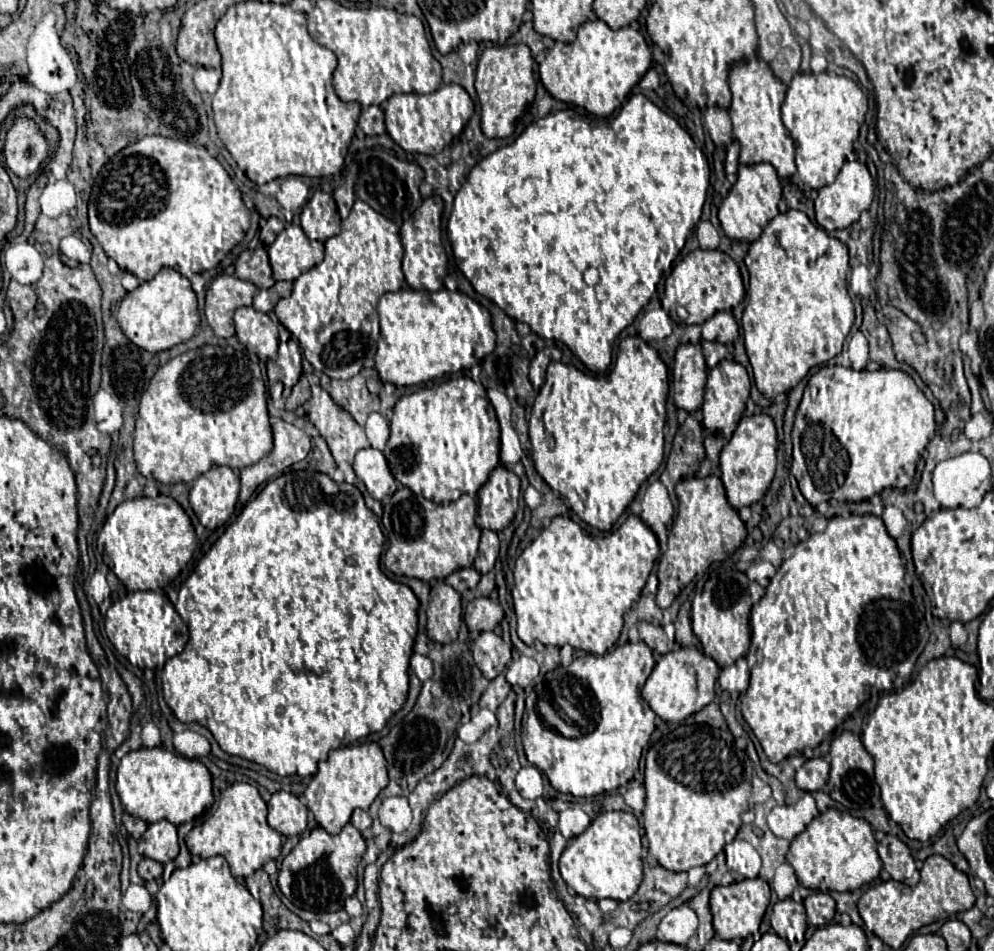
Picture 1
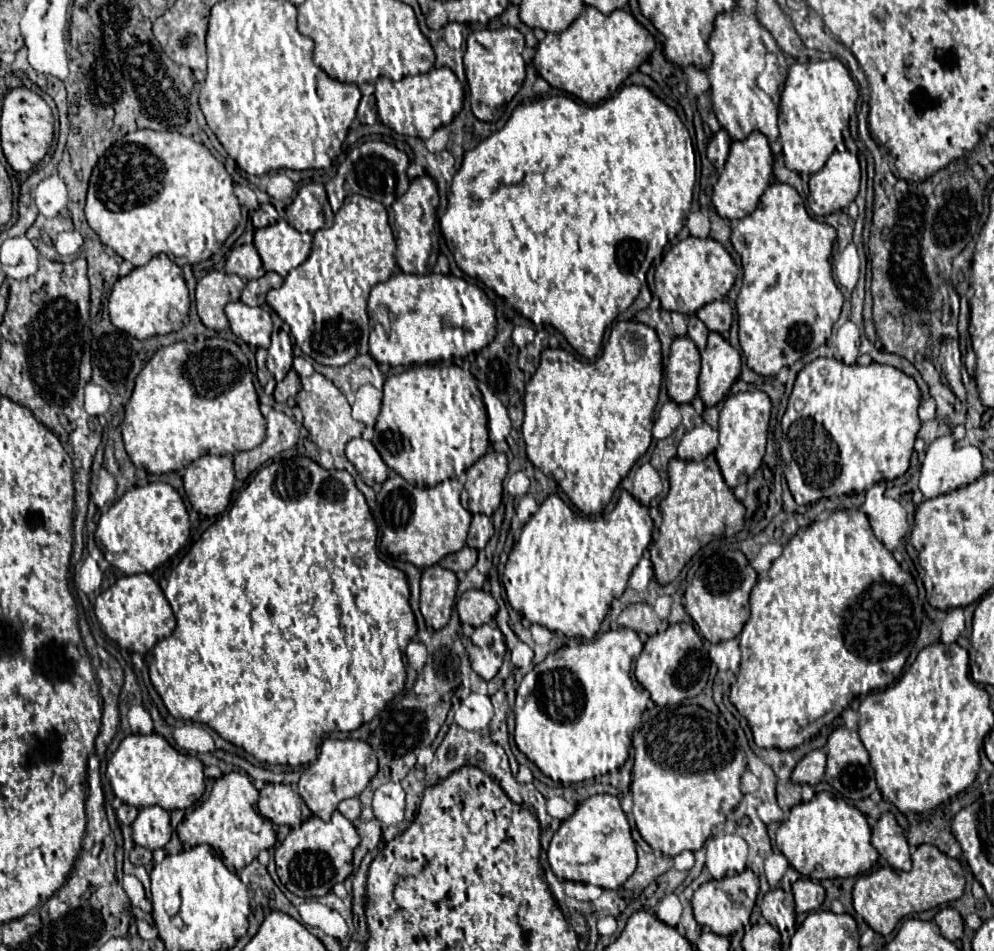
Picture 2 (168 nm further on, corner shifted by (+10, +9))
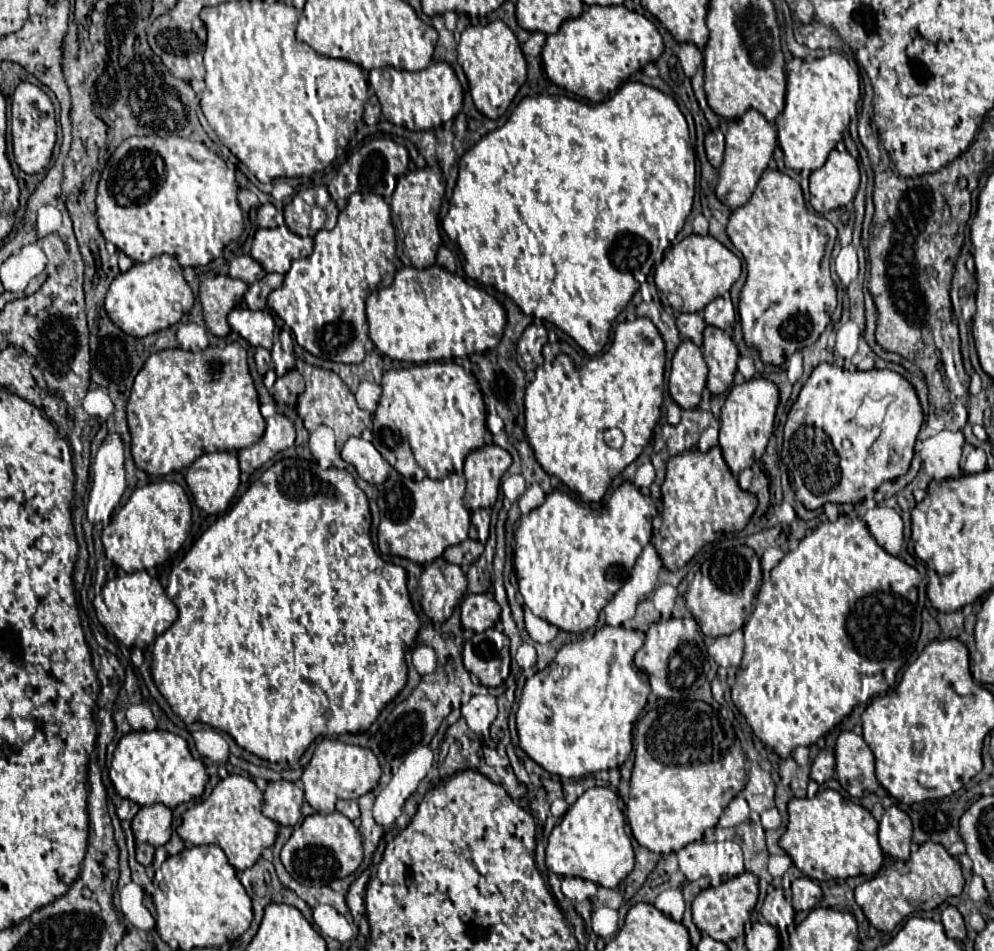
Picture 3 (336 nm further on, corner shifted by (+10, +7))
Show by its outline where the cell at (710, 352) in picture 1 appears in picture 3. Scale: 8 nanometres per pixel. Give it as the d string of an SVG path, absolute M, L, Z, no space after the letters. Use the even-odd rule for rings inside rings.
M680 314L676 318L676 324L682 338L688 338L696 346L702 346L702 332L706 328L706 322L700 314Z

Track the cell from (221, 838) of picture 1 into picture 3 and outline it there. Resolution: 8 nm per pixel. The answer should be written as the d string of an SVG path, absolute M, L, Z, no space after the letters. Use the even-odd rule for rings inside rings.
M232 774L220 780L214 792L204 802L184 812L182 824L178 826L176 832L184 842L190 842L196 846L198 844L220 846L228 862L234 866L234 870L244 872L246 868L254 866L254 862L260 858L264 848L272 848L272 844L276 842L278 824L266 818L260 812L260 806L262 806L262 792L254 784L254 780Z

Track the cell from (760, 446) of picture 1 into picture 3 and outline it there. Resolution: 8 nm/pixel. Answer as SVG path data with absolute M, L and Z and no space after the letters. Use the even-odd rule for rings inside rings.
M752 378L730 390L720 416L720 448L734 476L750 468L752 462L764 454L766 444L772 436L776 406L778 406L778 388L770 380Z

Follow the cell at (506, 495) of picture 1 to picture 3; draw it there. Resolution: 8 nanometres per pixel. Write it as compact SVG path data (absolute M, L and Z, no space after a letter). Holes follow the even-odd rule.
M496 444L482 446L480 450L468 454L464 460L464 474L468 482L464 506L468 510L492 508L498 498L500 478L510 468L510 464L510 454Z

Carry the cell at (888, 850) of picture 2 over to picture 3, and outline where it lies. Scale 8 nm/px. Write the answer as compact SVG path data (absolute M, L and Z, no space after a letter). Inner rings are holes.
M890 806L884 812L884 816L880 820L878 838L880 838L880 846L882 846L884 854L894 856L896 860L910 858L912 822L898 806Z

